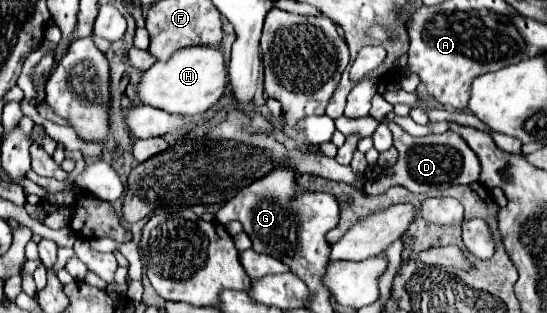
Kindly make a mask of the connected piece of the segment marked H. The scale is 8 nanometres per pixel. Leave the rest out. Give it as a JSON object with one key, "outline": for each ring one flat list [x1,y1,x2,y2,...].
{"outline":[[195,46,195,48,179,50,177,54,173,54,169,62,155,62,143,74,137,92,143,104,173,114,197,116,213,108,225,96,227,86,229,86,229,76,227,76,223,52,213,46]]}

